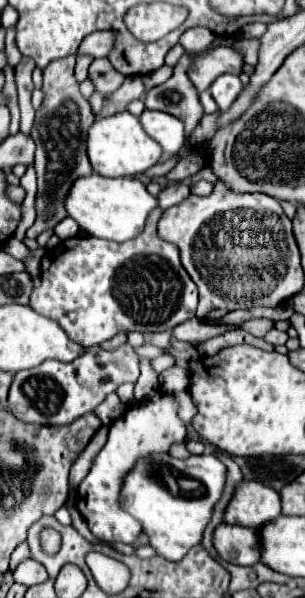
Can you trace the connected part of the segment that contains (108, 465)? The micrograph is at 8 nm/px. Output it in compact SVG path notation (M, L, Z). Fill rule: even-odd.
M155 393L139 409L133 407L125 411L125 415L121 415L109 427L107 443L95 455L89 475L81 481L77 489L77 511L83 515L95 537L99 537L101 541L121 541L121 543L133 543L139 537L141 533L139 523L135 523L135 519L131 519L131 515L127 515L119 507L119 491L123 475L129 471L129 467L135 465L139 457L169 451L169 447L177 441L181 443L187 441L187 429L185 423L177 417L177 405L173 401L173 395L167 393Z

